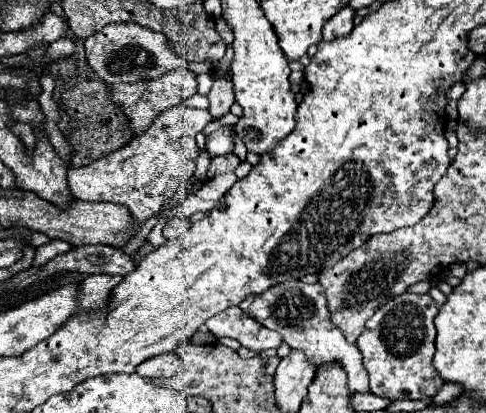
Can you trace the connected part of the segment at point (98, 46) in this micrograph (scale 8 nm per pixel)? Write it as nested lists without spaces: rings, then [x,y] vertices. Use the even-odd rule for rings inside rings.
[[[137,23],[105,25],[101,31],[85,39],[85,53],[91,69],[109,85],[155,79],[183,65],[183,59],[171,51],[163,33],[149,31],[147,27],[141,27]]]

